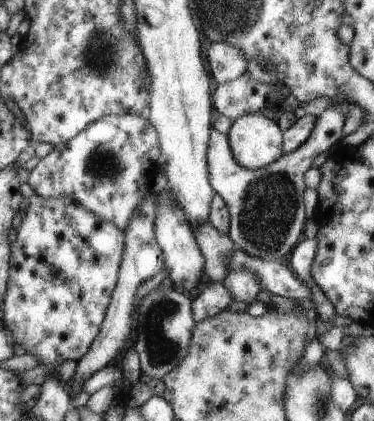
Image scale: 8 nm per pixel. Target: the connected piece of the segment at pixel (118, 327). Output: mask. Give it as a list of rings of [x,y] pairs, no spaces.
[[[153,196],[142,199],[142,204],[134,211],[134,216],[130,219],[128,226],[124,230],[124,252],[120,261],[119,278],[116,282],[115,292],[112,294],[111,304],[104,314],[103,324],[95,340],[89,345],[88,352],[78,361],[74,375],[71,378],[73,386],[71,396],[73,398],[81,390],[81,385],[96,371],[109,364],[111,358],[115,357],[119,350],[123,348],[125,339],[128,338],[131,322],[135,320],[133,308],[133,297],[139,284],[151,278],[164,268],[164,258],[159,245],[154,237],[154,210]]]

